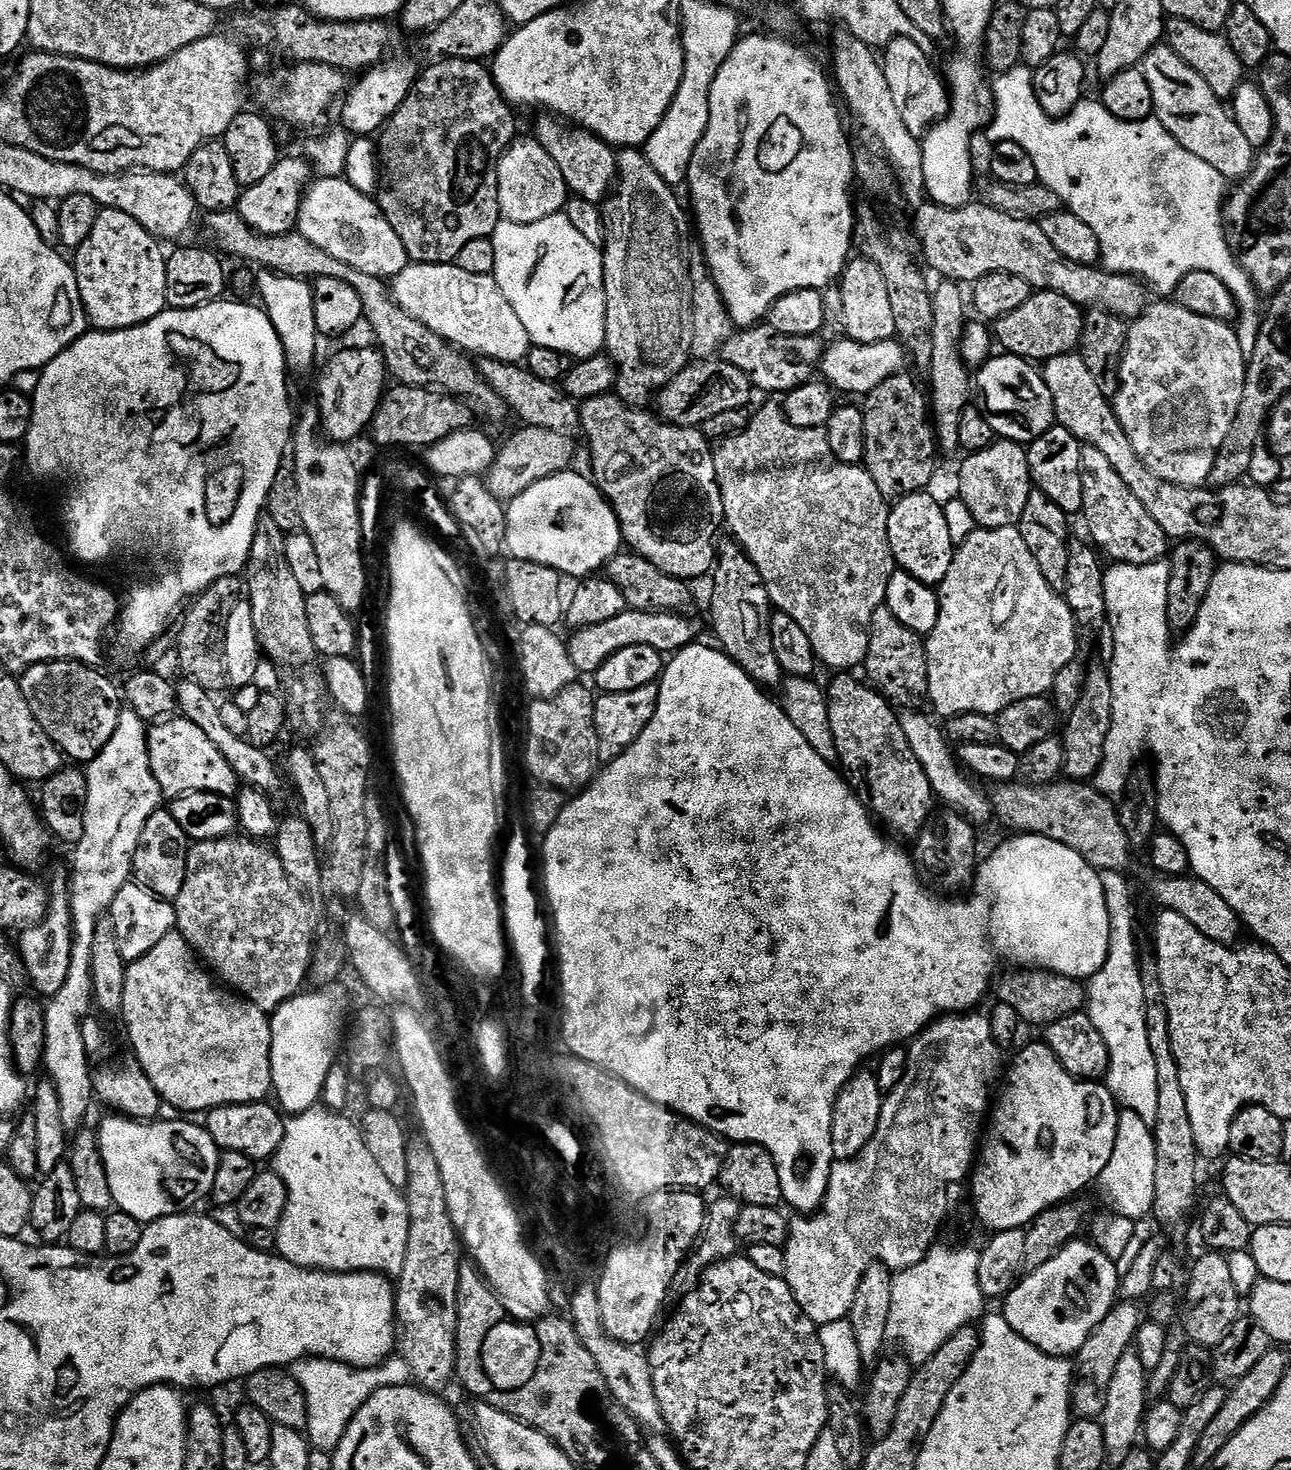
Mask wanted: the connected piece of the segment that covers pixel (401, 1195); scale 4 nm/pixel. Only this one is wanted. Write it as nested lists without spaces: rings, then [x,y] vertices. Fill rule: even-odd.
[[[317,1106],[305,1112],[295,1113],[285,1123],[282,1146],[274,1157],[274,1170],[282,1178],[282,1182],[286,1182],[288,1201],[286,1202],[284,1217],[280,1219],[280,1225],[274,1229],[274,1236],[276,1236],[275,1251],[284,1259],[294,1262],[299,1268],[314,1268],[321,1272],[379,1272],[396,1278],[399,1277],[402,1266],[406,1262],[406,1250],[410,1238],[408,1201],[405,1193],[396,1188],[394,1182],[390,1182],[390,1178],[386,1178],[386,1174],[382,1174],[378,1162],[374,1162],[374,1154],[370,1154],[370,1150],[366,1146],[361,1125],[357,1121],[355,1124],[354,1121],[347,1120],[346,1116],[328,1107]]]

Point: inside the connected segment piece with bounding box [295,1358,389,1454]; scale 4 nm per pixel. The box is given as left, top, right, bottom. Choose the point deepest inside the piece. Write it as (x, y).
(335, 1392)

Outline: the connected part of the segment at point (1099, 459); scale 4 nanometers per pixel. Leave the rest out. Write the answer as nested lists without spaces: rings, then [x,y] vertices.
[[[1084,444],[1080,453],[1082,454],[1080,469],[1084,487],[1082,519],[1088,523],[1088,532],[1092,535],[1091,543],[1105,557],[1108,555],[1109,561],[1118,564],[1149,564],[1155,560],[1165,559],[1170,552],[1168,535],[1158,526],[1158,522],[1154,522],[1154,518],[1150,518],[1146,506],[1142,506],[1142,502],[1138,502],[1138,498],[1134,498],[1134,494],[1128,489],[1126,482],[1122,482],[1122,478],[1118,478],[1118,470],[1114,470],[1114,466],[1110,466],[1110,458],[1106,458],[1106,454],[1102,454],[1102,450],[1098,450],[1093,444]]]

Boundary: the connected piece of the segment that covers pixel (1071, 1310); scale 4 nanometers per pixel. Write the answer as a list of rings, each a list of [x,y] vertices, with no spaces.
[[[1092,1242],[1078,1243],[1068,1243],[1044,1265],[1031,1269],[1003,1301],[1005,1304],[1004,1308],[1002,1307],[1002,1315],[1010,1322],[1013,1330],[1022,1338],[1026,1338],[1026,1342],[1051,1356],[1075,1357],[1086,1338],[1090,1338],[1090,1334],[1098,1326],[1098,1322],[1106,1318],[1106,1314],[1112,1311],[1118,1300],[1122,1272],[1117,1261],[1107,1257],[1103,1250]]]

